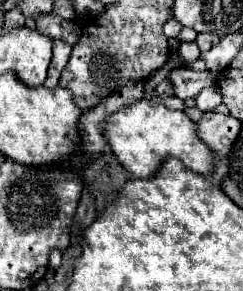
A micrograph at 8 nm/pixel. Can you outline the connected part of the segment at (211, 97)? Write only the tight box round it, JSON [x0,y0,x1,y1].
[195,86,223,112]

